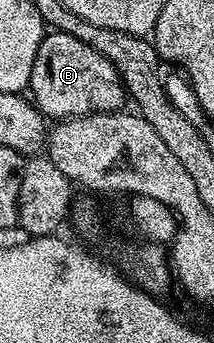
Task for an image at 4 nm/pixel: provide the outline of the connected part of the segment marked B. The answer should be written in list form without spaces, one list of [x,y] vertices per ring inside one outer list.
[[[59,31],[43,34],[40,49],[36,49],[36,61],[32,61],[28,91],[34,106],[54,121],[72,119],[76,115],[96,115],[99,111],[120,111],[125,104],[122,102],[128,99],[122,77],[112,61],[105,59],[92,45],[84,45],[84,41],[76,41],[76,37]]]

